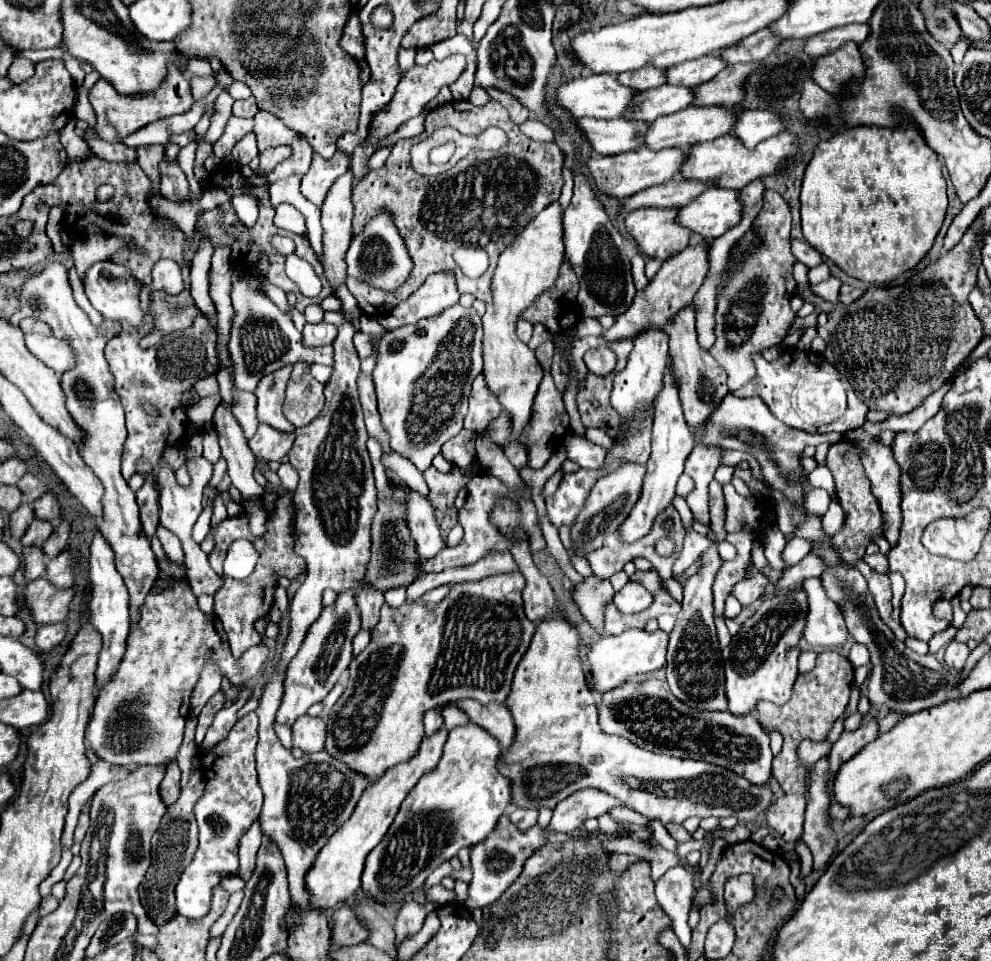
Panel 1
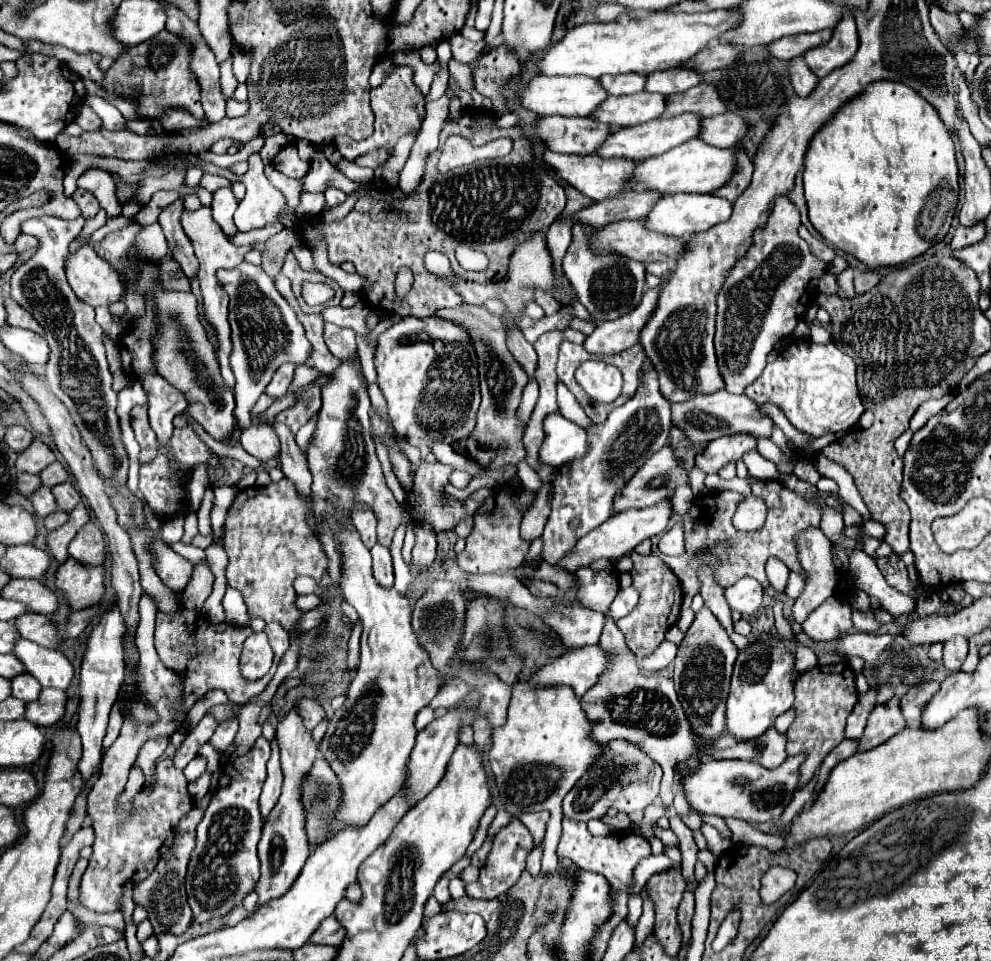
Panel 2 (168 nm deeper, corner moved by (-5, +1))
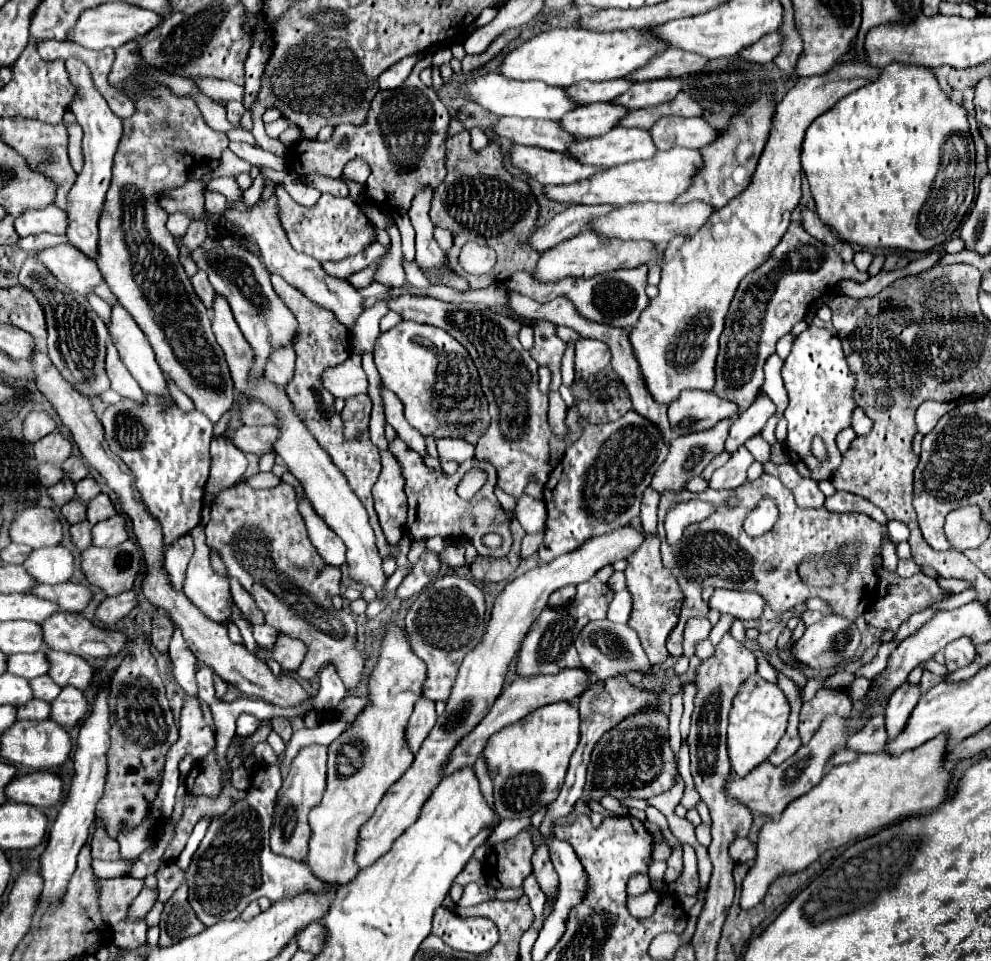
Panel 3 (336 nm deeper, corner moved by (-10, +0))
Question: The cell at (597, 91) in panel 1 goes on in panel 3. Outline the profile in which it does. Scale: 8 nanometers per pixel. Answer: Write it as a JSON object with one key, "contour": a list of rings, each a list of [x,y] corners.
{"contour":[[[500,73],[476,75],[466,79],[466,87],[462,89],[470,99],[478,101],[484,109],[496,115],[514,115],[514,117],[534,117],[534,119],[552,119],[560,121],[566,113],[576,109],[576,103],[568,97],[564,87],[552,87],[544,81],[516,81],[510,77],[502,77]]]}

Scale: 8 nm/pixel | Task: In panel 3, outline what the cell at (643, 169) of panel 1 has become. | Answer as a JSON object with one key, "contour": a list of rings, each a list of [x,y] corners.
{"contour":[[[514,145],[512,163],[544,185],[570,185],[604,171],[602,167],[584,165],[568,153],[554,153],[548,149],[524,145]]]}

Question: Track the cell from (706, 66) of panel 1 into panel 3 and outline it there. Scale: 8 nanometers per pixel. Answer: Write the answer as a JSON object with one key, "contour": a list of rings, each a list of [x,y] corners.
{"contour":[[[654,79],[654,81],[642,81],[636,83],[624,97],[618,97],[616,103],[624,105],[628,109],[642,109],[660,105],[666,101],[672,101],[676,93],[682,91],[682,79]]]}

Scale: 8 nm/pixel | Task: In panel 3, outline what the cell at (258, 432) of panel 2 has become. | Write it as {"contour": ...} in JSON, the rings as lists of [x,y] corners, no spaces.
{"contour":[[[240,427],[236,433],[232,433],[232,441],[244,451],[254,455],[270,453],[276,439],[280,437],[278,427]]]}

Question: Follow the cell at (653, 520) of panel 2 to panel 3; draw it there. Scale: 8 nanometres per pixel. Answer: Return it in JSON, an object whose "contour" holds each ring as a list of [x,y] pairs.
{"contour":[[[626,525],[622,529],[614,529],[612,533],[588,539],[584,545],[580,545],[580,549],[574,549],[568,555],[560,555],[556,557],[556,561],[542,563],[540,567],[516,577],[512,583],[504,587],[504,591],[498,595],[494,603],[490,627],[486,629],[480,645],[472,649],[462,661],[460,673],[452,687],[452,695],[446,703],[446,711],[438,717],[434,729],[424,739],[410,769],[388,789],[388,793],[376,807],[374,817],[360,831],[360,849],[356,849],[356,863],[360,865],[360,869],[372,865],[378,857],[382,857],[392,847],[392,843],[418,819],[422,805],[428,801],[432,791],[442,781],[444,769],[452,757],[454,747],[488,715],[488,709],[500,695],[508,663],[518,649],[518,643],[532,627],[534,619],[546,607],[550,593],[566,585],[578,585],[588,581],[590,577],[596,575],[598,569],[630,557],[642,545],[642,541],[644,535],[632,525]]]}

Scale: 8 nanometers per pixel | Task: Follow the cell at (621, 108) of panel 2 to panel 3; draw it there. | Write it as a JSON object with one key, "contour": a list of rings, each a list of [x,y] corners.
{"contour":[[[616,103],[580,105],[580,109],[574,109],[572,113],[568,113],[568,117],[562,117],[562,125],[564,129],[568,129],[568,133],[576,133],[578,139],[586,139],[608,133],[626,115],[628,109]]]}

